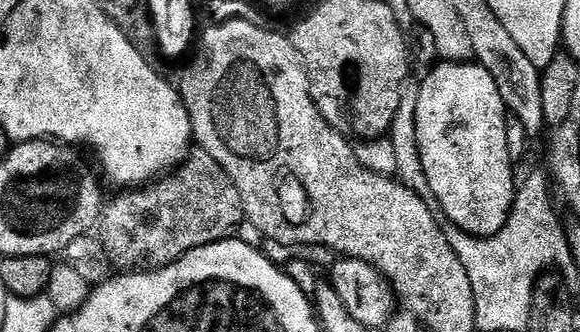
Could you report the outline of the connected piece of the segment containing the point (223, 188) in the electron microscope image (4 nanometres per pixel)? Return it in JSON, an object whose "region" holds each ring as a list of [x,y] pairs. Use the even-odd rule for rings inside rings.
{"region":[[[198,148],[192,149],[186,160],[180,166],[175,167],[170,174],[142,187],[131,188],[126,192],[119,192],[113,202],[108,201],[103,211],[102,219],[97,227],[97,237],[100,244],[105,248],[105,256],[109,256],[112,267],[119,272],[142,272],[144,270],[160,270],[169,264],[173,264],[177,260],[181,260],[181,256],[185,256],[189,252],[193,252],[193,248],[205,248],[214,242],[223,242],[227,238],[233,238],[238,235],[239,226],[245,221],[243,212],[243,201],[241,200],[241,192],[237,192],[237,184],[233,184],[233,180],[229,180],[229,176],[225,172],[225,168],[221,164],[217,164],[217,160],[213,160],[213,156],[209,156],[209,152]]]}

